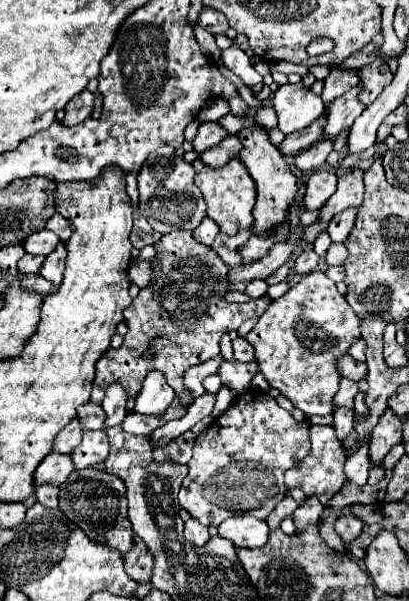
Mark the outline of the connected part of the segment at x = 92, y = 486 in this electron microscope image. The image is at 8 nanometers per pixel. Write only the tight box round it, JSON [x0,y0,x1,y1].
[59,468,155,584]

